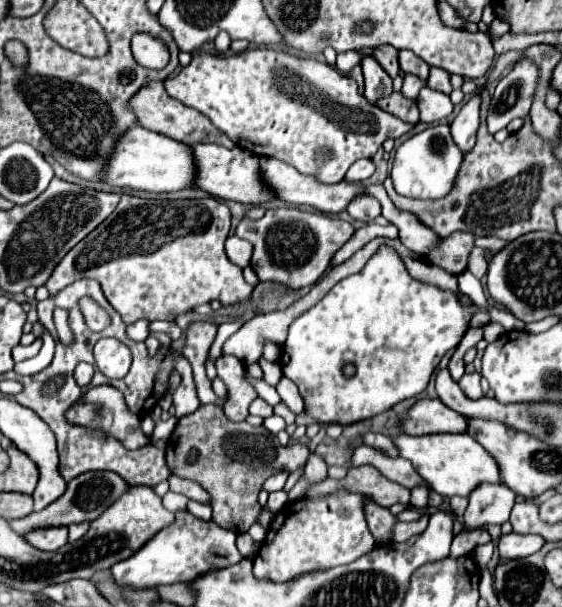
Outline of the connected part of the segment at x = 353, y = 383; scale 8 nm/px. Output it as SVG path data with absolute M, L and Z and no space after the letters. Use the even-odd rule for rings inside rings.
M381 245L357 275L339 281L315 307L291 323L289 337L283 343L281 369L299 387L305 413L317 423L357 423L371 419L425 391L441 357L459 345L477 309L477 305L463 309L453 293L415 281L399 253L389 245ZM347 363L355 365L355 375L351 377L343 371Z

